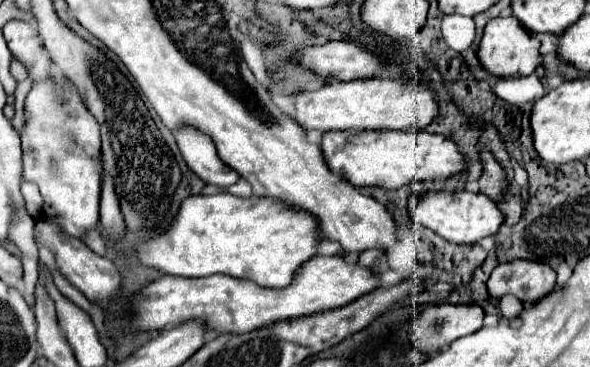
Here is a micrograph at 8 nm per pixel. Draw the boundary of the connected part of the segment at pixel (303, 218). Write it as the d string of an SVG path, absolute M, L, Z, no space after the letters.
M219 192L213 196L199 194L185 198L169 230L151 242L139 244L137 254L145 266L157 268L163 274L171 276L201 278L211 274L229 274L235 278L253 280L265 288L285 288L293 282L299 266L317 254L319 242L321 242L319 220L313 214L265 196L239 198L229 192Z

